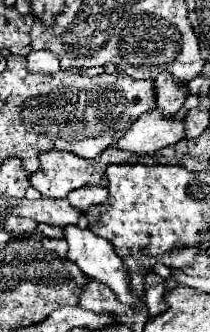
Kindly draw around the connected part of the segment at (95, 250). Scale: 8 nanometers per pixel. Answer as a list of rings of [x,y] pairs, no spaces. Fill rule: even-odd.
[[[66,226],[64,232],[66,232],[66,242],[68,242],[68,246],[70,246],[68,258],[70,258],[74,264],[78,264],[78,268],[80,268],[86,276],[96,278],[98,282],[104,282],[106,286],[110,286],[122,304],[128,304],[128,306],[134,306],[134,308],[136,308],[138,304],[144,304],[144,298],[142,298],[142,296],[134,296],[134,294],[132,294],[132,290],[130,290],[130,278],[128,278],[128,268],[126,268],[124,262],[118,258],[118,254],[114,252],[114,246],[112,246],[108,240],[96,236],[96,234],[94,234],[92,230],[88,230],[88,228],[82,230],[82,228],[78,228],[78,226]]]

